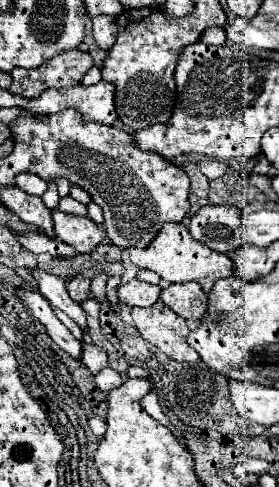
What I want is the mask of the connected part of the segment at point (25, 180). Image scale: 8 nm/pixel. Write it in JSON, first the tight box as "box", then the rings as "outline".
{"box":[17,173,47,197],"outline":[[[21,173],[17,175],[17,187],[29,195],[37,195],[41,197],[47,191],[47,183],[43,179],[39,179],[33,173]]]}

